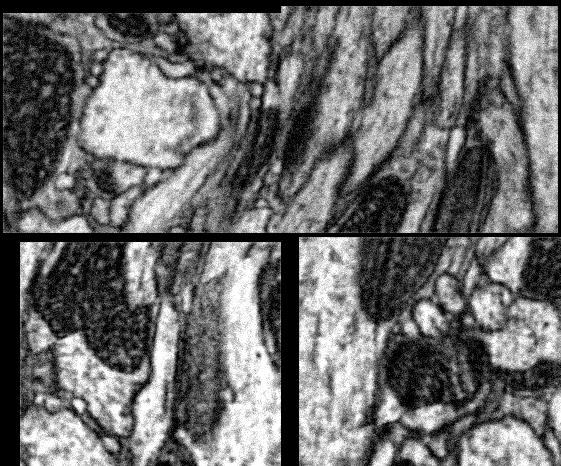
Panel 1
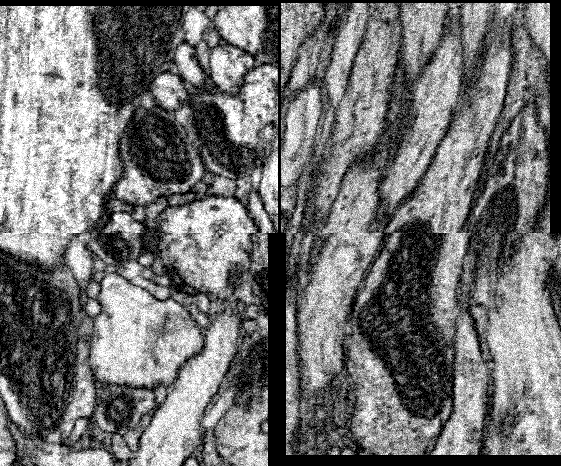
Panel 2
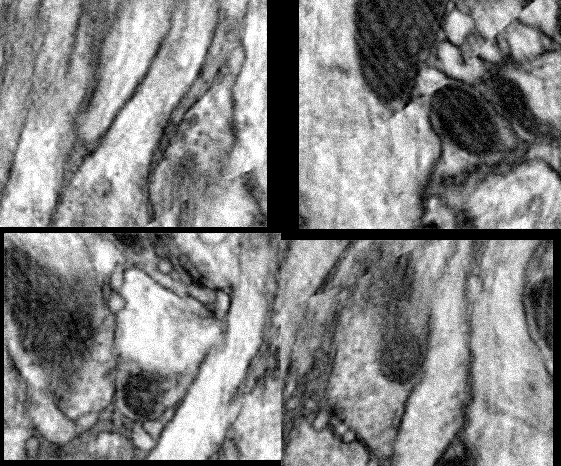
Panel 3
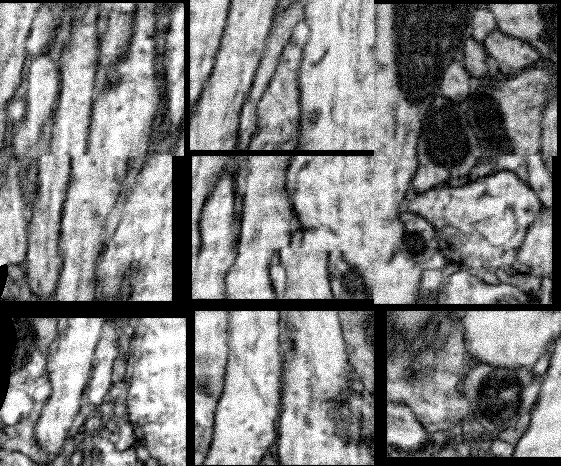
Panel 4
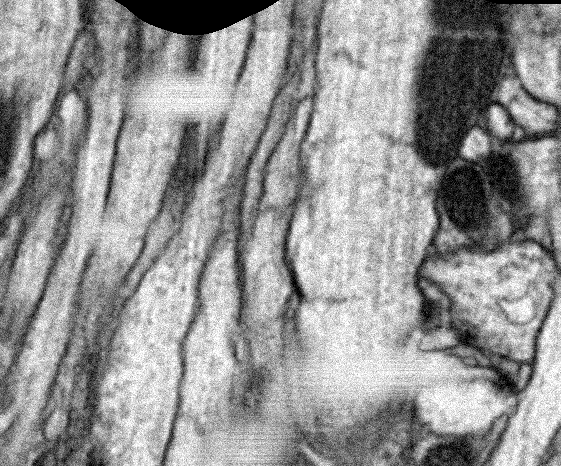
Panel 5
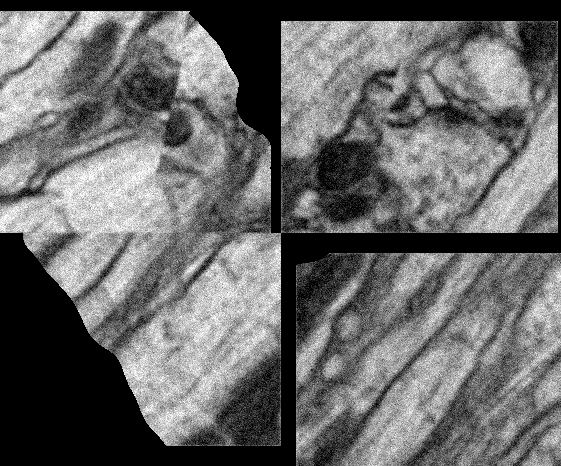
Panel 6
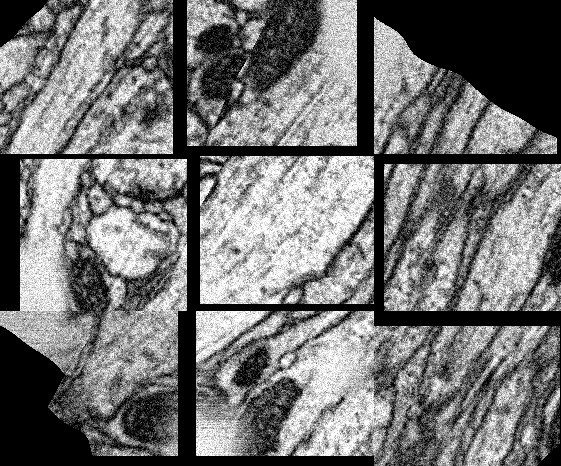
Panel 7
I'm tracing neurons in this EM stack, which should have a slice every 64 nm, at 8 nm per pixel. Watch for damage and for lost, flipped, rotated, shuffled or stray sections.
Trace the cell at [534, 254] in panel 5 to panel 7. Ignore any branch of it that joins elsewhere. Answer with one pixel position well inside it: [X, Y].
[134, 130]

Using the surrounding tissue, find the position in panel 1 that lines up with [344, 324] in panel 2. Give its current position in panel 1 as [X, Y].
[25, 300]

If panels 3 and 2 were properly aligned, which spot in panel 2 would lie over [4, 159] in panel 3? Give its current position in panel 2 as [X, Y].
[323, 207]

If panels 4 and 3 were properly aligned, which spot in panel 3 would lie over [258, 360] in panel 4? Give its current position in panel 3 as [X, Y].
[450, 352]

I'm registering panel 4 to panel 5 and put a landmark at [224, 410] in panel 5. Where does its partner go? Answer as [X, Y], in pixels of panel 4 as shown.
[273, 355]

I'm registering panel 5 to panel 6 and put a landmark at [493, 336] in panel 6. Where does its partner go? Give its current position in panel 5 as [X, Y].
[142, 249]

